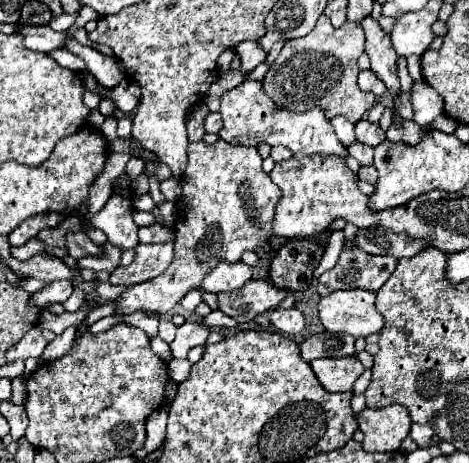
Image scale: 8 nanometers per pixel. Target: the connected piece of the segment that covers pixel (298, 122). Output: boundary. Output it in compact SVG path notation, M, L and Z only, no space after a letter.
M244 81L238 87L226 91L222 95L220 115L224 121L224 127L220 129L220 139L234 145L256 147L258 143L268 143L268 145L284 145L286 149L302 151L304 155L336 155L344 161L348 157L346 147L336 139L332 123L324 117L324 111L312 109L300 115L276 111L272 99L264 95L260 81Z

